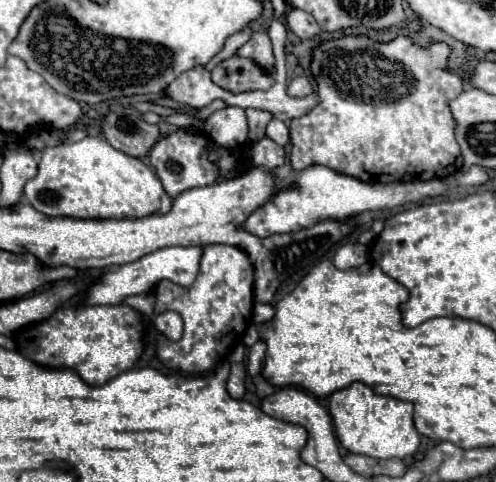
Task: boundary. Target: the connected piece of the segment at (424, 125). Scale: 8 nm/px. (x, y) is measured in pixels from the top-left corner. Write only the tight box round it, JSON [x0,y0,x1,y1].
[290,35,462,183]

